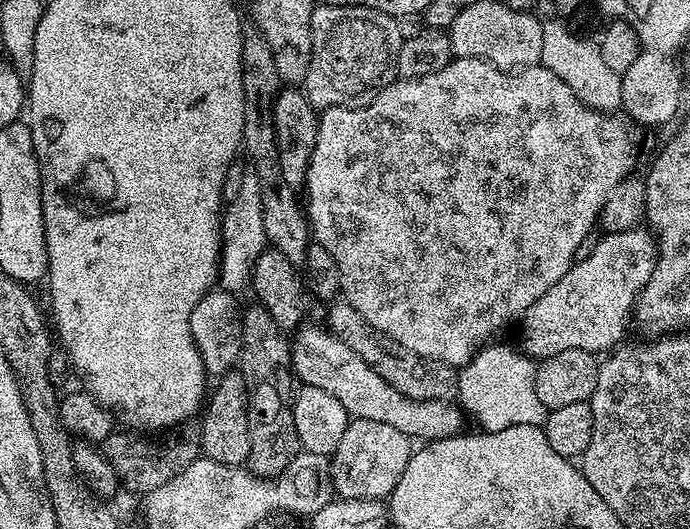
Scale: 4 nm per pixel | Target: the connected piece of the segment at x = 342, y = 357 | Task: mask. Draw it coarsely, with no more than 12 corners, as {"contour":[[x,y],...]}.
{"contour":[[311,322],[290,340],[301,385],[338,398],[353,420],[413,441],[461,435],[448,400],[390,386],[346,342]]}

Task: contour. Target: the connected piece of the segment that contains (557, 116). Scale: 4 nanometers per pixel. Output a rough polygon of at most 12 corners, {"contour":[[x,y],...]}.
{"contour":[[543,66],[325,108],[343,299],[457,370],[633,175]]}

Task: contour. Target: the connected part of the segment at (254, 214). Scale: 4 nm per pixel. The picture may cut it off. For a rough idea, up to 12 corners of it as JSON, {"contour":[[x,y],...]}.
{"contour":[[248,170],[220,222],[223,291],[252,283],[269,247],[260,179]]}

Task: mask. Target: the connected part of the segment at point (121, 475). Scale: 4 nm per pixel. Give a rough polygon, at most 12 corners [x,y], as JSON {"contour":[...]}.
{"contour":[[114,430],[102,451],[125,489],[156,491],[202,456],[199,431]]}

